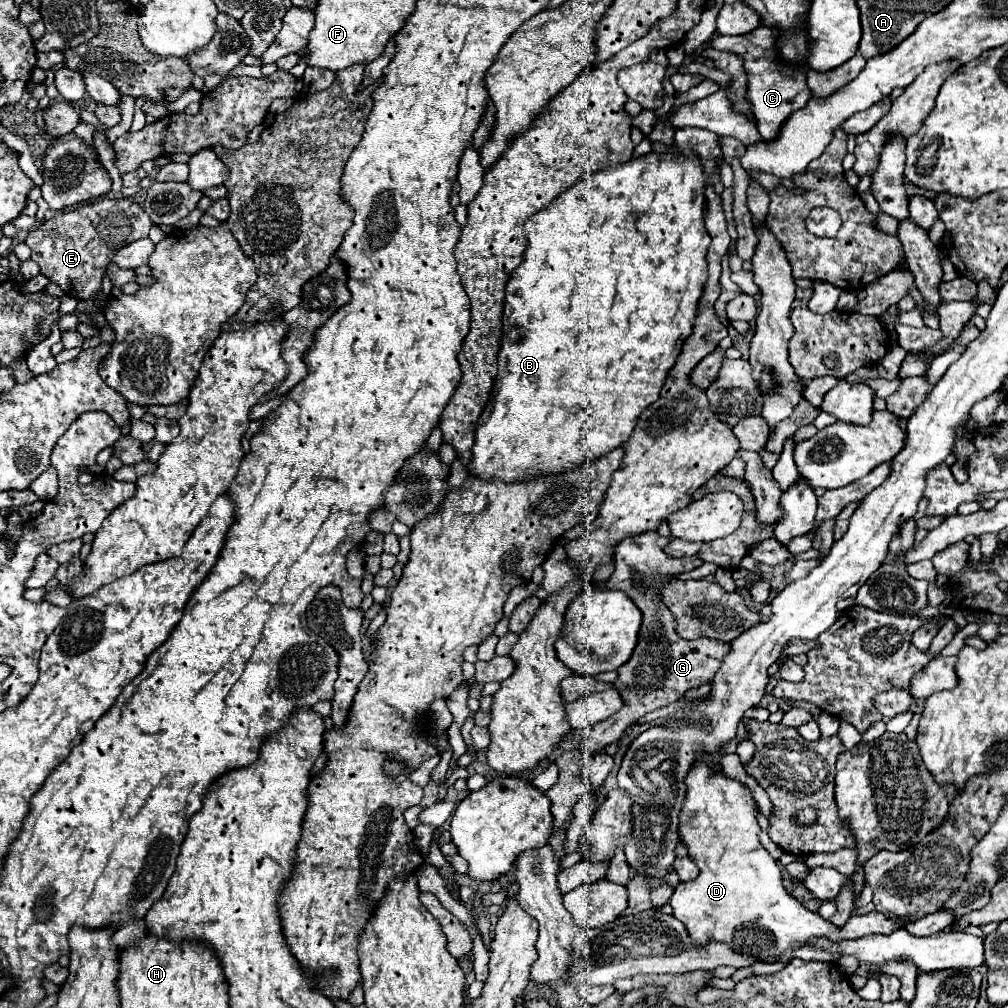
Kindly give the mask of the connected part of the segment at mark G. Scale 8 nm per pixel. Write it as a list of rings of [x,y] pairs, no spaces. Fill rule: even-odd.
[[[658,530],[642,532],[636,536],[628,536],[626,540],[620,540],[614,550],[614,574],[606,582],[610,590],[620,590],[642,610],[642,628],[638,646],[624,666],[618,668],[618,678],[614,682],[614,688],[624,698],[624,706],[610,718],[598,722],[588,738],[582,742],[582,752],[586,758],[592,758],[596,752],[604,750],[608,744],[620,740],[622,732],[632,726],[638,718],[644,714],[668,706],[676,700],[680,700],[686,690],[708,684],[714,678],[714,672],[718,670],[718,664],[722,664],[722,658],[730,652],[730,644],[710,638],[698,638],[698,640],[684,640],[676,636],[674,632],[674,616],[670,616],[670,610],[660,602],[658,592],[662,590],[662,584],[672,576],[680,572],[690,572],[702,564],[698,556],[694,558],[670,558],[664,554],[662,546],[668,544],[668,538],[660,536]]]

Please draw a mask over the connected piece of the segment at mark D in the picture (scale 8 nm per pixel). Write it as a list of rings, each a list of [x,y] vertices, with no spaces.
[[[698,762],[686,778],[688,794],[682,808],[682,826],[680,836],[688,846],[690,858],[700,868],[696,880],[680,882],[670,898],[670,906],[674,908],[674,916],[688,928],[690,938],[696,944],[708,944],[710,940],[722,940],[732,948],[746,948],[746,952],[758,952],[768,962],[772,960],[790,960],[794,952],[786,952],[786,948],[794,948],[798,940],[818,940],[818,936],[826,936],[826,932],[834,932],[834,926],[826,922],[820,914],[804,908],[794,896],[790,896],[782,884],[782,874],[778,862],[762,848],[758,840],[760,826],[756,822],[758,806],[750,794],[750,790],[726,778],[722,772],[712,772],[708,762]]]

